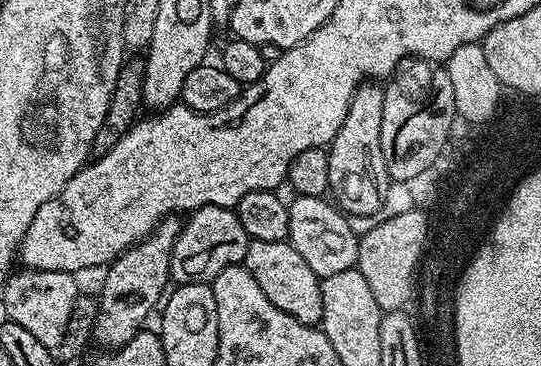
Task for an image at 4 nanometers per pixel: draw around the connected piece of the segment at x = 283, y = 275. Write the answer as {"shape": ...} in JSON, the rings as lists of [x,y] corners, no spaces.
{"shape":[[[250,240],[243,266],[249,271],[251,278],[259,282],[259,290],[263,290],[263,294],[267,294],[267,298],[275,306],[279,306],[279,310],[291,314],[304,324],[320,325],[323,318],[322,277],[317,276],[315,270],[307,266],[307,262],[303,262],[299,250],[289,245],[288,240],[279,242]]]}

